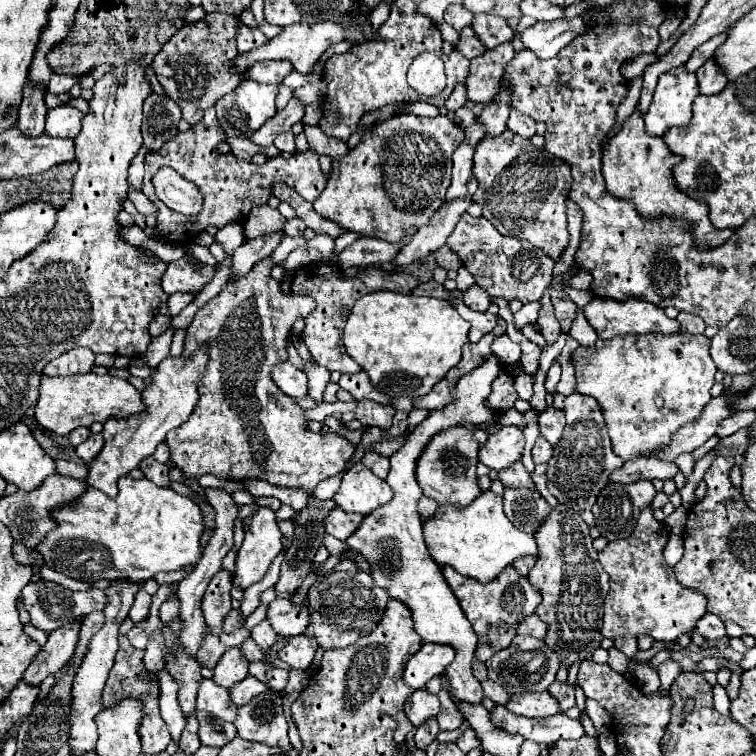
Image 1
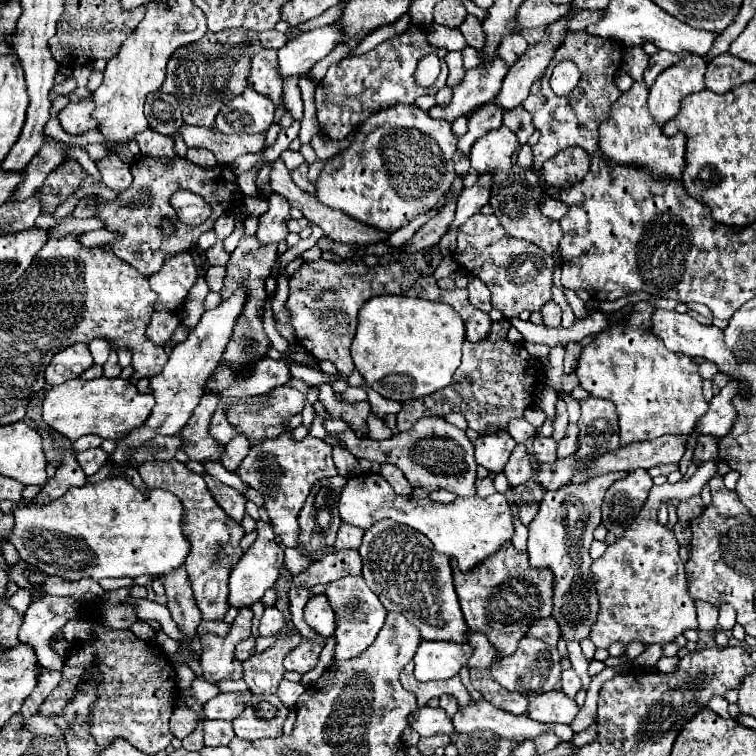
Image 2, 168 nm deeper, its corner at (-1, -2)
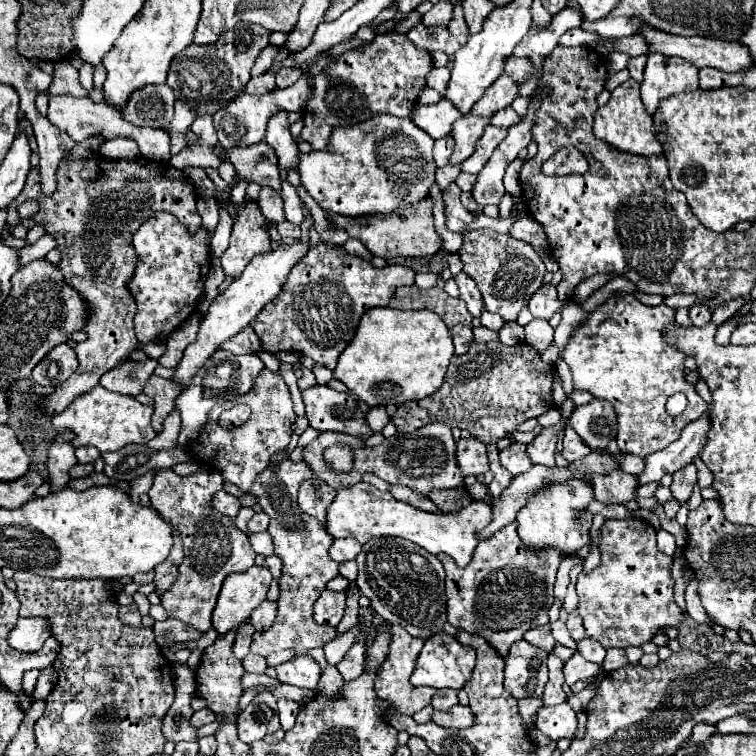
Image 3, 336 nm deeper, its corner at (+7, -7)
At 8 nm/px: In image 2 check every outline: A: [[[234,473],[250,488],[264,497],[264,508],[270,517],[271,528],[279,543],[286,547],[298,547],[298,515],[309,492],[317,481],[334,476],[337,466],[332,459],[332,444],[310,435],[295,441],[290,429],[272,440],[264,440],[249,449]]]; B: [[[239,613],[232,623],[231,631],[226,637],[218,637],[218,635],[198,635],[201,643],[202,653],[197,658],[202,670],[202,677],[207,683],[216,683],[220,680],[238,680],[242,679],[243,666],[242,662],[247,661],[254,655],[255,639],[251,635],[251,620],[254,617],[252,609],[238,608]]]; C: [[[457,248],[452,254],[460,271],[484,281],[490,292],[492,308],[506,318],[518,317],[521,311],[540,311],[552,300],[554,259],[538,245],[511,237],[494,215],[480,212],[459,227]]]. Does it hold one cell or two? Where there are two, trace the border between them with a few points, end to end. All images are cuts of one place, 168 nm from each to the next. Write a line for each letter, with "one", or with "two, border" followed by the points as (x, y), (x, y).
A: one
B: two, border (251, 637), (242, 640), (234, 649), (234, 656), (241, 662)
C: one

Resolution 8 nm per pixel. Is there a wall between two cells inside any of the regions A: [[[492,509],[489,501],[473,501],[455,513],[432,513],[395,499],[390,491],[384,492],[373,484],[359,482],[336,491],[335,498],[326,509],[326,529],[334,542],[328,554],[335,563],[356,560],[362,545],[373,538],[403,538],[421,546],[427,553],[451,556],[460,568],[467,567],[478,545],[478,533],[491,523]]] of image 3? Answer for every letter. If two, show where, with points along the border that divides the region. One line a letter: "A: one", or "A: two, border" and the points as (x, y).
A: two, border (334, 539), (352, 537), (361, 545)

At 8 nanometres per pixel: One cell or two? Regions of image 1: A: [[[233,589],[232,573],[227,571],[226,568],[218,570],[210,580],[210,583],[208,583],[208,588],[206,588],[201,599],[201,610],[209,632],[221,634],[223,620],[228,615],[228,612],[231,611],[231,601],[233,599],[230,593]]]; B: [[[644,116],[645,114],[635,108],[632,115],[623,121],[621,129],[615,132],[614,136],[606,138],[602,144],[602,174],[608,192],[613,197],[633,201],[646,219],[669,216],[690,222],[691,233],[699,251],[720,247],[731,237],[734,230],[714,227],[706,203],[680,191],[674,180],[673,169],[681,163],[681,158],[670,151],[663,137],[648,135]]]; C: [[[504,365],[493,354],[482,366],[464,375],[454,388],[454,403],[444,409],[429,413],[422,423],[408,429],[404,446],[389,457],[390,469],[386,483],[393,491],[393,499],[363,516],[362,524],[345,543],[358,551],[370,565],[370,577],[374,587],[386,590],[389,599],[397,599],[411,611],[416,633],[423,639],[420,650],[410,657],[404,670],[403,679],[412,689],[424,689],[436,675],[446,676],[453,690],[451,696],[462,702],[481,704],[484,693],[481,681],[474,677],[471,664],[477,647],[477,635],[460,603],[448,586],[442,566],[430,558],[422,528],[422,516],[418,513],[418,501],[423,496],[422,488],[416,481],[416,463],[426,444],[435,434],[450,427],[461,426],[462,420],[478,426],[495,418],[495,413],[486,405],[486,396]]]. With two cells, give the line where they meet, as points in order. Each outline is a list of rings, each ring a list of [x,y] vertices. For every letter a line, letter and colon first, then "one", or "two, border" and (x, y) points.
A: one
B: one
C: two, border (423, 642), (444, 643), (449, 644), (453, 648), (455, 655), (442, 673), (443, 675)

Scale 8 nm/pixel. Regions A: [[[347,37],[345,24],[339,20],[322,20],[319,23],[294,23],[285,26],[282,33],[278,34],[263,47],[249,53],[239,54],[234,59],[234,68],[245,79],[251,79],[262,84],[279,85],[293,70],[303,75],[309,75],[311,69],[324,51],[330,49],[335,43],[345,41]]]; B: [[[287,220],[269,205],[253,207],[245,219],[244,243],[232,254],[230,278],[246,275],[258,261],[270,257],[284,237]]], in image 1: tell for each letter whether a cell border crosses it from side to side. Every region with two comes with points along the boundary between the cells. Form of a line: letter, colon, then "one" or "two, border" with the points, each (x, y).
A: two, border (294, 69), (286, 59), (267, 59), (254, 62), (242, 74)
B: two, border (282, 232), (274, 231), (247, 238)

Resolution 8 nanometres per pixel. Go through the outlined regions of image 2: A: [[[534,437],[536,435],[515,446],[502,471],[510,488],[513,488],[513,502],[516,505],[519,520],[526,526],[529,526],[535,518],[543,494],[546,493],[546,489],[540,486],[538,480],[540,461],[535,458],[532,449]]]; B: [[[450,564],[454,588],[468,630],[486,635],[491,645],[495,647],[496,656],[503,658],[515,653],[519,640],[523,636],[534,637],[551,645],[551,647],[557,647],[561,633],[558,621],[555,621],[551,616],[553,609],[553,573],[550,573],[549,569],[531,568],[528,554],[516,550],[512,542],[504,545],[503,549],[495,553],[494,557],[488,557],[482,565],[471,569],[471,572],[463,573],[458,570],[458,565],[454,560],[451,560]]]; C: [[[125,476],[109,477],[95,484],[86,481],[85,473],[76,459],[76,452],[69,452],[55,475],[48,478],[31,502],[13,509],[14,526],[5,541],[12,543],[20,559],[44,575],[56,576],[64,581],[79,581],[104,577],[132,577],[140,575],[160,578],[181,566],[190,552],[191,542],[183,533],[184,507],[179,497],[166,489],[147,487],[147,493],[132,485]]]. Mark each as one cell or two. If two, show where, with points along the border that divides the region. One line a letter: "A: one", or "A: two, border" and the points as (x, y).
A: two, border (524, 443), (531, 466), (531, 474), (525, 482), (513, 488)
B: two, border (550, 616), (537, 620), (526, 631), (526, 635)
C: two, border (87, 483), (81, 486), (71, 486), (63, 494), (46, 503), (29, 503)

